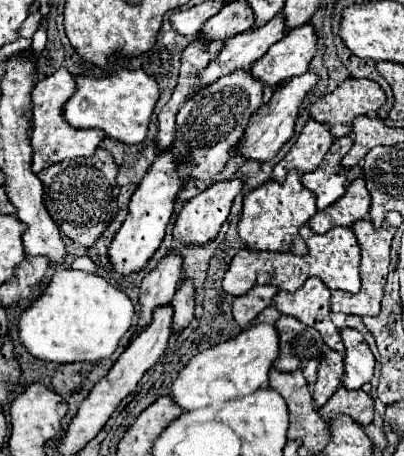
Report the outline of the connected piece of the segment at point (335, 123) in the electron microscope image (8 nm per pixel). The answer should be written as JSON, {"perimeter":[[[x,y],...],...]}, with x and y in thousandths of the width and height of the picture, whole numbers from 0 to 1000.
{"perimeter":[[[859,173],[849,178],[824,204],[795,213],[780,230],[770,230],[770,257],[790,270],[809,270],[814,287],[824,300],[849,300],[864,296],[874,283],[874,265],[894,252],[933,252],[933,243],[953,230],[958,213],[948,204],[948,195],[913,173]]]}

